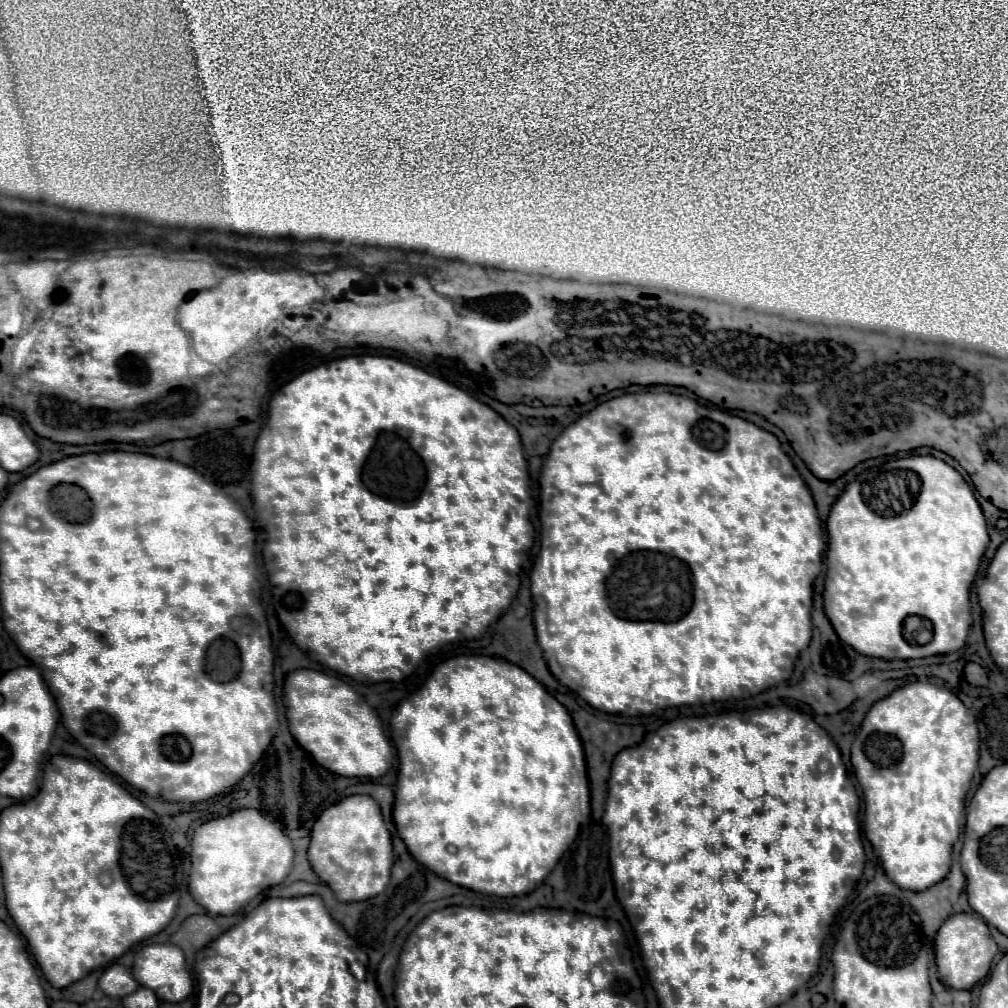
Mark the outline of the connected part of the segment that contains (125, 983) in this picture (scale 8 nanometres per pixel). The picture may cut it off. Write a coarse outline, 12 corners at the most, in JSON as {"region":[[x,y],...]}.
{"region":[[111,964],[99,978],[99,988],[123,998],[139,988],[131,972]]}

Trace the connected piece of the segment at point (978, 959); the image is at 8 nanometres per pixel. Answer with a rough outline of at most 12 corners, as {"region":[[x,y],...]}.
{"region":[[979,914],[937,932],[939,978],[955,990],[983,980],[997,944]]}

